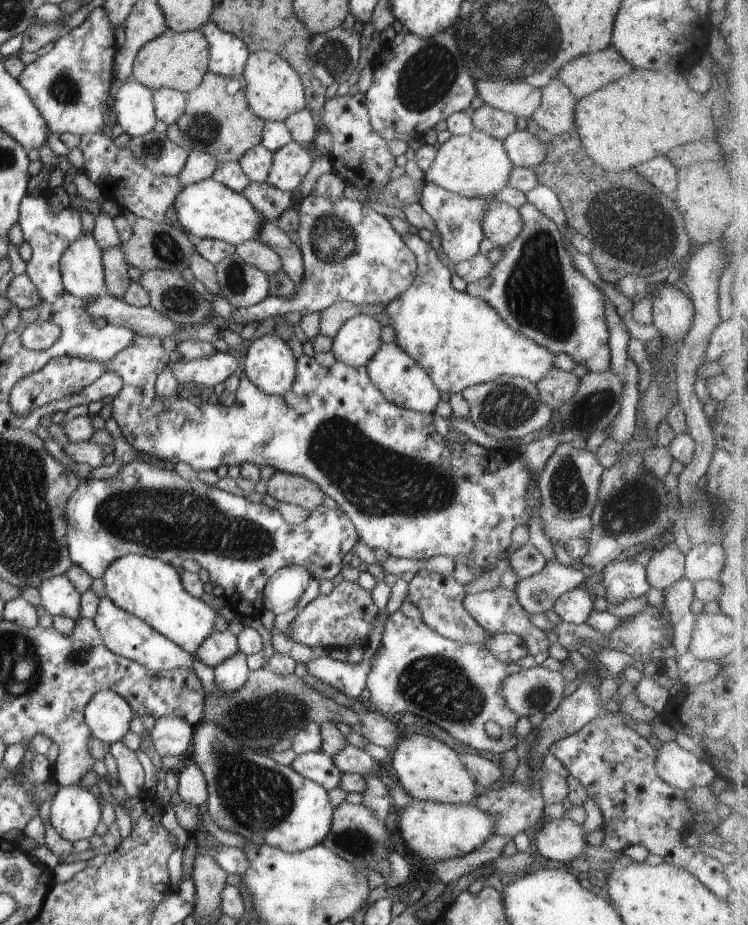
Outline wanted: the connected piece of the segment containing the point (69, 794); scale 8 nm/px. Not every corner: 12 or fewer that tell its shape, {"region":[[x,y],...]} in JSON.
{"region":[[81,786],[60,787],[50,826],[64,840],[90,839],[101,800]]}

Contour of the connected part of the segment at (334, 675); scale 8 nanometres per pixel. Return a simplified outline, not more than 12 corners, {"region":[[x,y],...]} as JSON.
{"region":[[376,614],[359,663],[330,655],[303,662],[307,673],[360,699],[385,617]]}

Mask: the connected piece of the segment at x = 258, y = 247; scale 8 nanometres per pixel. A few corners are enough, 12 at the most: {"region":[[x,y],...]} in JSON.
{"region":[[248,240],[235,252],[248,266],[274,274],[283,268],[275,250]]}

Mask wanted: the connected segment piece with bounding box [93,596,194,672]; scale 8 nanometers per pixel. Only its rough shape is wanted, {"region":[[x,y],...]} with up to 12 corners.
{"region":[[99,598],[93,618],[106,648],[154,672],[192,656],[140,618]]}

